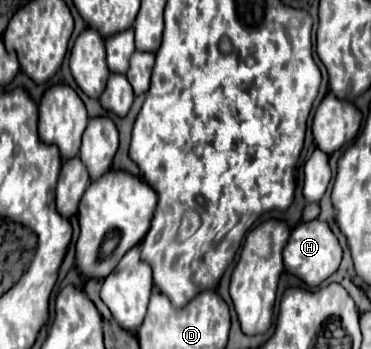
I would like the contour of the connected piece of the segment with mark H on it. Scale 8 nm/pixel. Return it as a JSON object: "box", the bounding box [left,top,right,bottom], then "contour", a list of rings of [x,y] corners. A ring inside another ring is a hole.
{"box":[283,220,341,286],"contour":[[[311,220],[311,222],[299,222],[291,236],[287,246],[283,248],[283,262],[285,262],[285,270],[295,274],[297,278],[301,278],[307,286],[319,286],[323,280],[327,280],[341,262],[341,246],[335,238],[335,234],[331,232],[329,224],[323,220]]]}

